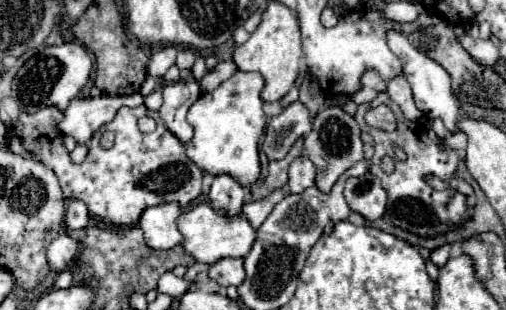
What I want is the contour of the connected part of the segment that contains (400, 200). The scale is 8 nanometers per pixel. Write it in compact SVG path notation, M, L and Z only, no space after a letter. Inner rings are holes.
M381 92L375 100L371 100L369 104L361 104L353 116L359 124L361 130L369 132L373 136L373 148L375 148L375 154L371 158L371 174L375 174L381 182L383 182L383 188L387 190L389 194L389 200L387 200L387 212L385 216L395 224L395 226L401 226L409 232L415 232L419 236L437 236L437 234L445 234L451 224L463 224L465 218L467 218L467 206L465 206L465 196L455 192L455 190L433 190L425 178L427 176L435 176L441 178L441 180L449 180L455 170L457 170L457 162L459 162L459 156L455 150L451 148L439 148L429 136L427 136L427 130L421 130L421 138L419 138L419 124L417 122L411 122L411 120L405 120L403 112L399 110L399 106L395 106L395 102L391 102L391 98ZM379 104L387 104L393 114L397 116L397 130L395 132L381 132L377 128L371 128L365 124L363 116L367 112L367 108L373 108L373 106L379 106ZM395 148L401 148L405 154L407 154L407 160L405 162L395 162L395 172L393 174L385 174L381 170L381 158L383 156L393 156L395 158Z

